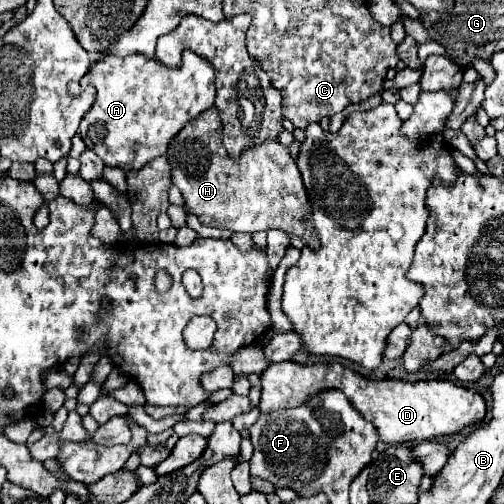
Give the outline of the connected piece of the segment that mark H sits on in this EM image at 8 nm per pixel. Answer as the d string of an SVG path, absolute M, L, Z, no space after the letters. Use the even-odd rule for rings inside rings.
M211 106L187 122L167 148L173 184L181 190L187 208L205 226L229 228L233 232L279 228L287 234L299 236L311 248L319 246L311 222L307 192L287 146L277 140L267 140L243 150L239 162L235 162L221 144L221 130L219 110L217 106Z

